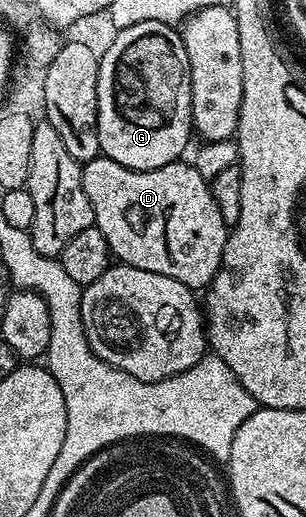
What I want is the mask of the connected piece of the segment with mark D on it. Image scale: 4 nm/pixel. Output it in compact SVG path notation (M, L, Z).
M106 157L91 159L82 164L82 169L85 197L89 197L89 205L93 205L94 226L105 233L105 241L109 241L112 256L122 266L161 273L192 289L211 286L223 260L229 224L221 217L217 201L213 201L211 184L206 174L203 176L197 168L190 167L187 161L170 163L152 171L134 171Z

